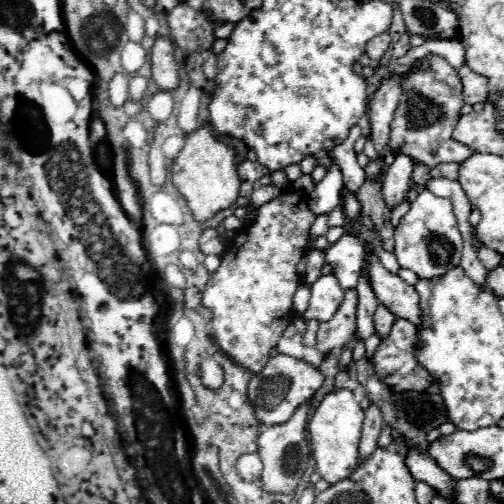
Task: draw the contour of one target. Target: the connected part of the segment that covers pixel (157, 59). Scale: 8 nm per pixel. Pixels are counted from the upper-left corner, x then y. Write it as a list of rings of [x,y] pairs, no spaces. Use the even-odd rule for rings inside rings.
[[[158,37],[152,47],[152,77],[162,91],[174,91],[180,85],[174,43],[168,37]]]

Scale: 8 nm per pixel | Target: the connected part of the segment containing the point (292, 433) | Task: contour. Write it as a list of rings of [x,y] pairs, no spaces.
[[[304,403],[296,409],[296,413],[282,425],[270,425],[266,427],[258,437],[258,455],[264,463],[262,471],[262,489],[272,493],[292,493],[302,479],[308,459],[310,459],[310,447],[306,439],[306,425],[308,425],[308,413],[310,403]]]

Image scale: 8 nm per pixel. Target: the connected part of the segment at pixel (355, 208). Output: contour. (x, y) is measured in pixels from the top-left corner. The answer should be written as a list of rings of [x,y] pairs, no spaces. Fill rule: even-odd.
[[[346,187],[342,189],[342,201],[344,201],[344,213],[346,213],[346,217],[350,219],[350,221],[354,221],[354,217],[358,215],[358,211],[360,211],[360,203],[358,203],[358,199],[356,199],[356,195],[354,193],[350,193]]]

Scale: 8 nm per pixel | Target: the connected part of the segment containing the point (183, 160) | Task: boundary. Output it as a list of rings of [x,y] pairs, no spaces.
[[[208,125],[186,135],[186,145],[178,153],[172,165],[172,181],[178,191],[186,197],[188,207],[196,221],[206,221],[222,209],[228,209],[236,203],[240,193],[240,177],[238,177],[238,163],[236,163],[236,149],[230,143],[216,139]]]

